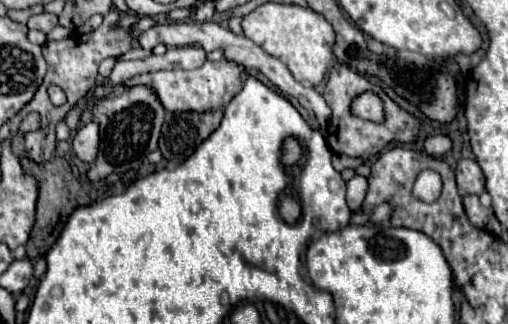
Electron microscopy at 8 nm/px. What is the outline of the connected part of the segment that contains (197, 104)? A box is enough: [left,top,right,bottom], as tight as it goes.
[125,60,241,112]

